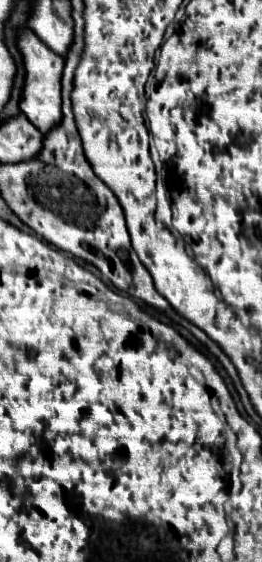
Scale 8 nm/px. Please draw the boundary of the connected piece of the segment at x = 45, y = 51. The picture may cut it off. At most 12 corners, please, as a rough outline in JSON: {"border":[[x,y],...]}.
{"border":[[20,29],[20,111],[48,131],[62,119],[64,57]]}

